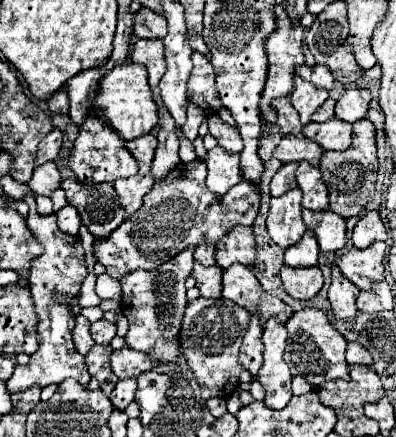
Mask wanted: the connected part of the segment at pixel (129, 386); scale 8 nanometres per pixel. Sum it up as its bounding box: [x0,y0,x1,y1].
[109,379,137,411]

